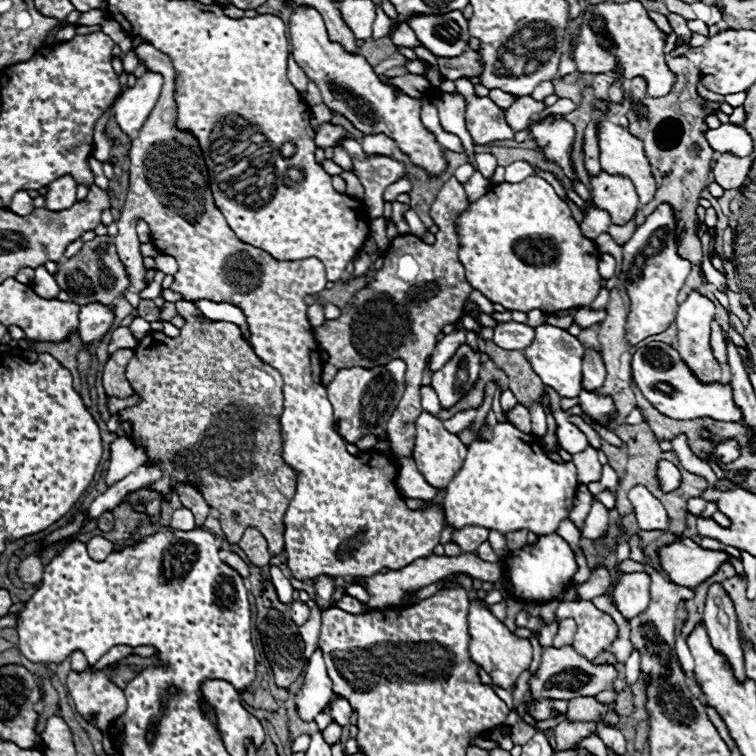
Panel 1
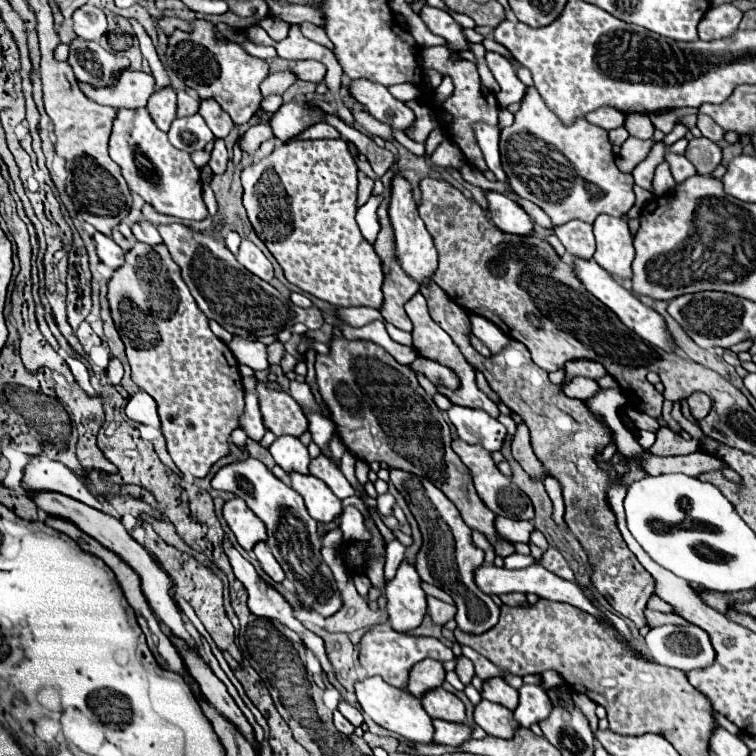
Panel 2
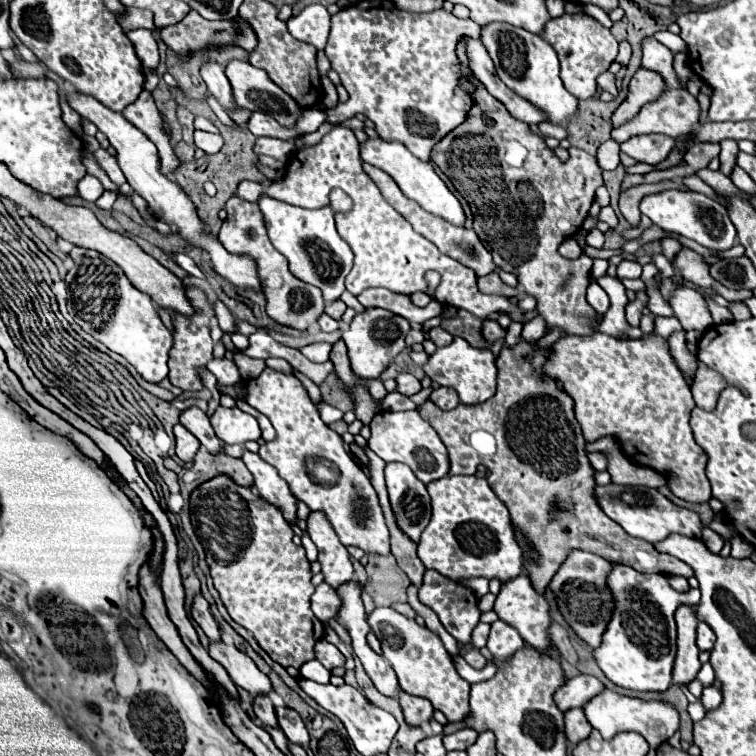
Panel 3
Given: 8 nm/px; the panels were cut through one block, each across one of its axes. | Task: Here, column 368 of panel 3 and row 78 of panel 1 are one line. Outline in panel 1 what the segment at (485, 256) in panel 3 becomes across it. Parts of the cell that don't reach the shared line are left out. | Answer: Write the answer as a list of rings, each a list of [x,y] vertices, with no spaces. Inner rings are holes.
[[[142,44],[134,48],[138,58],[152,72],[160,72],[164,76],[164,88],[156,108],[150,112],[148,120],[138,132],[138,138],[132,140],[130,148],[130,188],[126,202],[122,206],[122,216],[116,222],[118,228],[128,228],[132,220],[146,220],[152,234],[152,244],[158,252],[174,256],[178,262],[178,272],[174,274],[174,284],[170,290],[180,292],[184,300],[212,300],[212,302],[228,302],[244,310],[252,340],[250,346],[254,352],[276,368],[284,378],[284,416],[280,418],[282,434],[284,434],[284,460],[300,472],[296,496],[284,514],[284,542],[288,568],[298,580],[312,580],[316,576],[372,576],[382,568],[400,570],[412,564],[418,558],[428,558],[434,554],[434,548],[440,544],[440,532],[444,528],[442,506],[432,504],[426,510],[410,510],[406,506],[406,498],[398,492],[396,476],[398,464],[396,456],[384,454],[378,450],[360,452],[360,456],[352,456],[346,450],[342,438],[332,430],[332,404],[328,402],[326,388],[320,384],[320,362],[312,362],[312,352],[318,350],[318,342],[314,338],[312,326],[306,316],[306,294],[316,294],[326,288],[326,272],[324,264],[316,258],[298,260],[298,262],[280,262],[274,260],[268,252],[242,242],[228,226],[222,212],[216,208],[212,190],[210,190],[210,174],[200,150],[198,140],[188,130],[176,128],[176,102],[174,102],[174,80],[176,70],[172,60],[156,50],[150,44]]]

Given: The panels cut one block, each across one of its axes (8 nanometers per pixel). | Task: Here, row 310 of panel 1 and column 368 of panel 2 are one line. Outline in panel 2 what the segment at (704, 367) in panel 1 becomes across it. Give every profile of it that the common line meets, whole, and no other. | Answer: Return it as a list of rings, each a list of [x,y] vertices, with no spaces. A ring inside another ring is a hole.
[[[364,678],[364,680],[358,680],[354,684],[354,690],[356,690],[356,698],[362,706],[362,710],[376,722],[380,724],[382,728],[394,732],[394,734],[400,734],[412,742],[422,742],[422,744],[430,744],[432,742],[432,734],[434,734],[434,728],[432,728],[432,718],[426,714],[426,710],[422,708],[420,700],[414,698],[412,694],[400,690],[400,688],[394,688],[390,684],[386,684],[382,678]]]

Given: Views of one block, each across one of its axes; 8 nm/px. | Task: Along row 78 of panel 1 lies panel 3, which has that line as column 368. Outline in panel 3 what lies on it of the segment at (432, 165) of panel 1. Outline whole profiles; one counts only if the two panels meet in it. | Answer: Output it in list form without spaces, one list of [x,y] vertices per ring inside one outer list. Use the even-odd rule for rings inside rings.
[[[370,308],[362,314],[356,314],[352,324],[342,334],[342,340],[346,342],[346,348],[348,348],[352,372],[362,380],[380,378],[380,374],[388,368],[388,364],[406,348],[404,338],[408,330],[410,330],[410,324],[402,316],[396,316],[382,308]]]

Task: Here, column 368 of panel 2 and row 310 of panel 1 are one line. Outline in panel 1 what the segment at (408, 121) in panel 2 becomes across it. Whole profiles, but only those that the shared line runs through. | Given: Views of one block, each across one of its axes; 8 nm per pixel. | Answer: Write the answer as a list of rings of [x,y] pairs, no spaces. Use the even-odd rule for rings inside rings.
[[[92,302],[82,306],[80,310],[78,334],[84,342],[96,342],[112,328],[112,324],[114,324],[114,310],[100,302]]]

